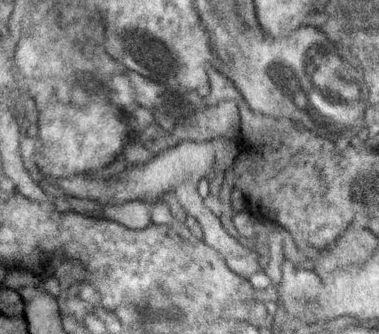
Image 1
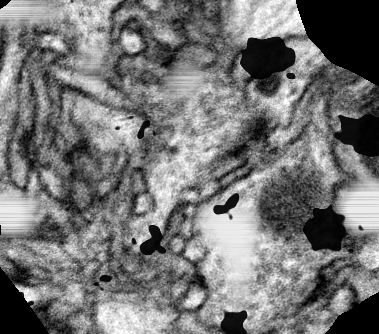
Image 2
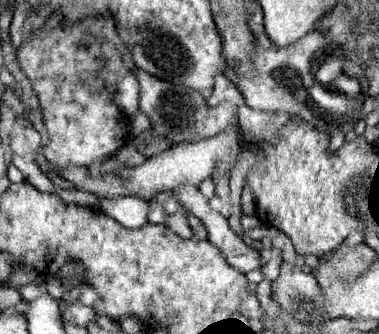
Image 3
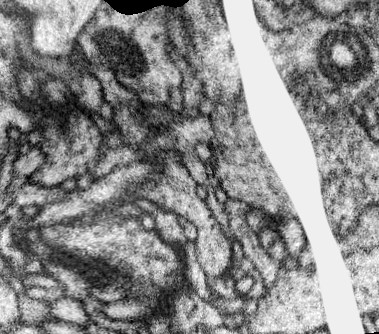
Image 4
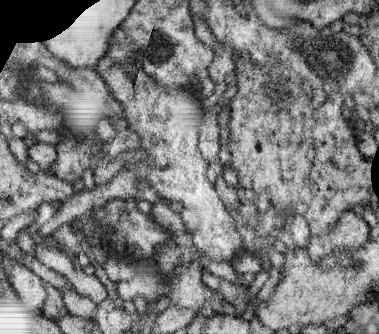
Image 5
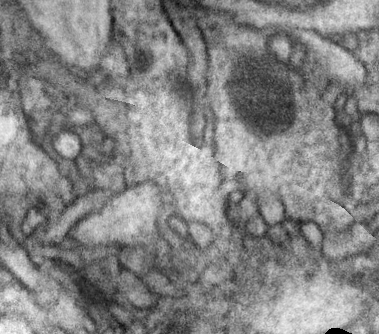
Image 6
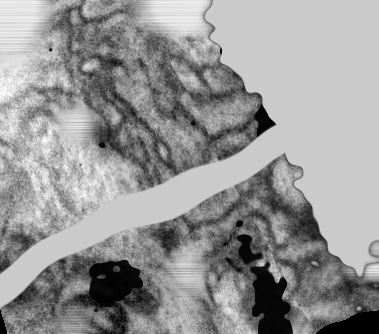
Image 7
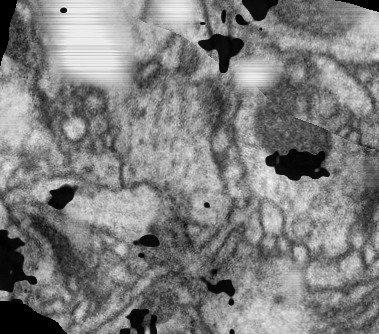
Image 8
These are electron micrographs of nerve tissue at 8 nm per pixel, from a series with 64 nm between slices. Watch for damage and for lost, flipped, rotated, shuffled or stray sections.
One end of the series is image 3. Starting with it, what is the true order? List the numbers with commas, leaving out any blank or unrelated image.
3, 1, 7, 4, 5, 2, 6, 8

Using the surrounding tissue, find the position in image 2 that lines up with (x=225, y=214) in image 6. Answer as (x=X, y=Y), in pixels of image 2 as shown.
(x=171, y=212)

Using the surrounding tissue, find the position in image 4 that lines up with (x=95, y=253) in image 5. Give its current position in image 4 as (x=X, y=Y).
(x=73, y=276)

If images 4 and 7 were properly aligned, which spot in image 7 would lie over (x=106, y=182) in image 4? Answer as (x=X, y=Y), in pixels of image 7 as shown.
(x=247, y=114)

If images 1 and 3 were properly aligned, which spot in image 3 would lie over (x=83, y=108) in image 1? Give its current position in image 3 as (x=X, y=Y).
(x=84, y=108)

